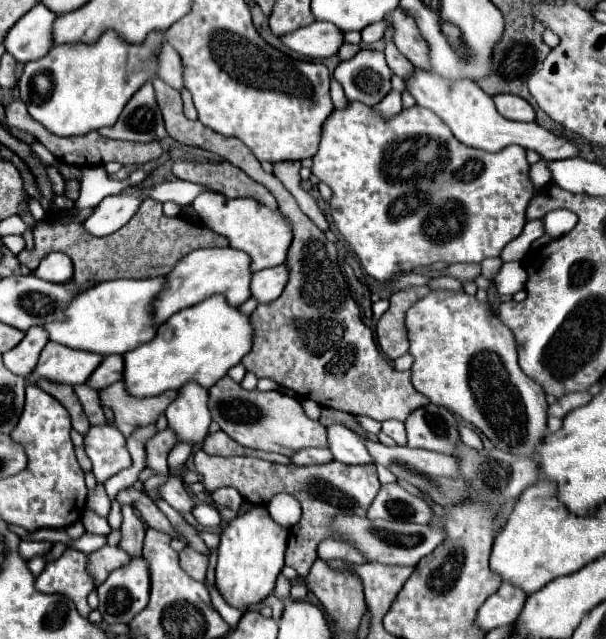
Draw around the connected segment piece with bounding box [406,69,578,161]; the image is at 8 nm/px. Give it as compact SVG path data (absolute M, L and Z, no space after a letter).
M416 69L410 79L406 79L406 89L412 93L416 103L420 107L426 107L434 111L454 133L458 141L462 141L468 147L484 149L484 151L502 151L508 145L520 145L524 149L536 151L546 161L558 161L578 155L578 149L574 143L570 143L566 137L556 137L554 133L546 131L538 123L518 123L504 119L492 101L488 93L482 93L474 81L458 81L448 83L440 77L434 77L432 73L426 73L422 69Z

